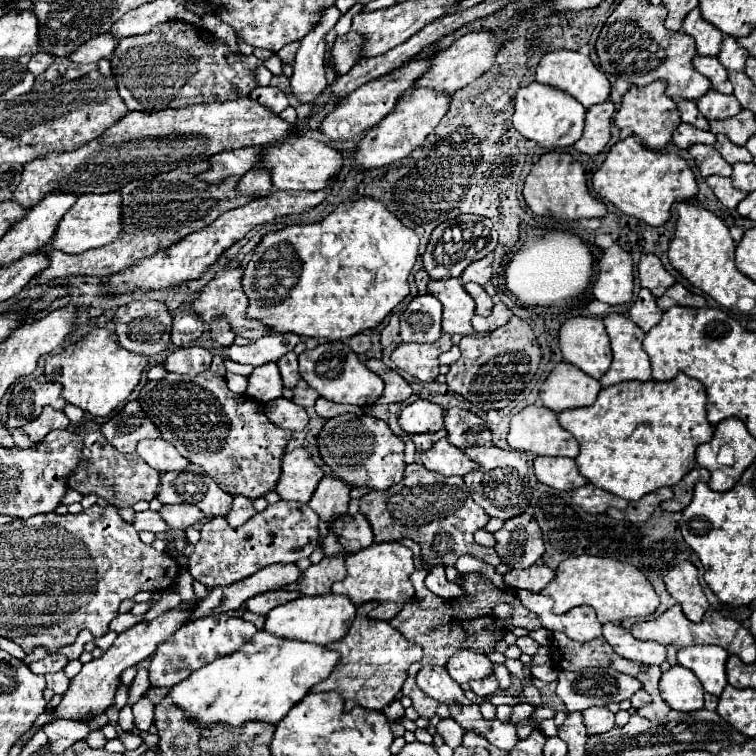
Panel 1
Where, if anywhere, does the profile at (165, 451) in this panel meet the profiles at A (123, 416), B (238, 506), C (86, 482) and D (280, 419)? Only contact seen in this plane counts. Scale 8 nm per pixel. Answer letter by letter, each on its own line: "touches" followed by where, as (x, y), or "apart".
A: touches (145, 438)
B: apart
C: touches (147, 462)
D: apart

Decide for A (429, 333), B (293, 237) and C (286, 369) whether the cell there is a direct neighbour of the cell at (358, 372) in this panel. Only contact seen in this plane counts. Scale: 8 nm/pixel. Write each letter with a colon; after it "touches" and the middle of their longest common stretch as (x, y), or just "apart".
A: apart
B: touches (331, 340)
C: touches (298, 367)

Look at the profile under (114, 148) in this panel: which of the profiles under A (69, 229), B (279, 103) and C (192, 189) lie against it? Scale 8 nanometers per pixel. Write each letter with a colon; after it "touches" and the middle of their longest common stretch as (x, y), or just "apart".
A: touches (99, 193)
B: touches (263, 105)
C: touches (183, 166)

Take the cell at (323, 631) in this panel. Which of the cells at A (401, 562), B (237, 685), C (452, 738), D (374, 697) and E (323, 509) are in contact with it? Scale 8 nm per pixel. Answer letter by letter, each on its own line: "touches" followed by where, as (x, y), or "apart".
A: touches (345, 595)
B: touches (294, 639)
C: apart
D: touches (348, 629)
E: apart

